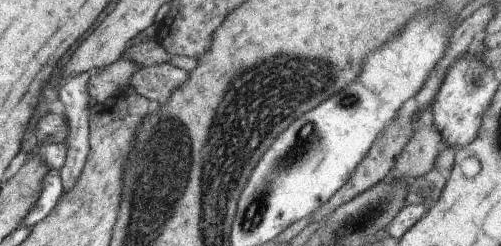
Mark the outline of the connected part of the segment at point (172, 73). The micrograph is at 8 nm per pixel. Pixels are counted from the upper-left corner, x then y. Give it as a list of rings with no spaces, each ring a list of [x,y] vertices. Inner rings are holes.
[[[164,63],[158,66],[140,67],[128,78],[127,85],[132,85],[136,92],[146,97],[152,105],[162,105],[187,81],[188,75],[188,71]]]

